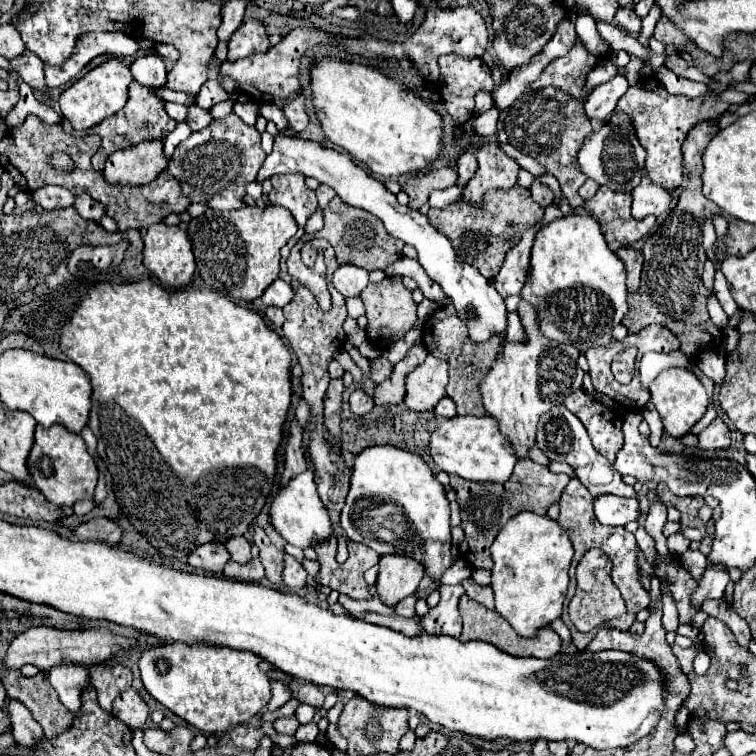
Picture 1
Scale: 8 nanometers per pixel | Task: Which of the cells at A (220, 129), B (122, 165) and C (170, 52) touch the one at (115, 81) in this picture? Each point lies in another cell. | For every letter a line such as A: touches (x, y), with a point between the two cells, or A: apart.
A: apart
B: apart
C: apart

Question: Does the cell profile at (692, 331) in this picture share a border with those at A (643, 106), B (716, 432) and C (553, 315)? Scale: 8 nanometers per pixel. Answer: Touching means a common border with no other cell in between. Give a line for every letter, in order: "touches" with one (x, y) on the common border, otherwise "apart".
A: touches (686, 137)
B: apart
C: touches (628, 307)

